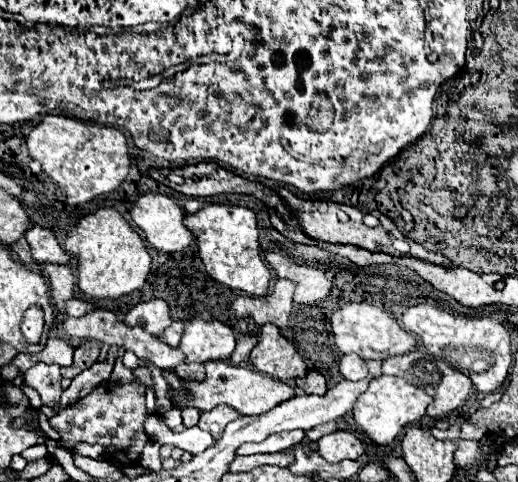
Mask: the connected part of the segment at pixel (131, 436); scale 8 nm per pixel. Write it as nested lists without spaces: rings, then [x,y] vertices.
[[[101,384],[85,398],[77,400],[75,404],[67,408],[59,408],[59,414],[49,418],[51,426],[59,430],[61,434],[61,446],[73,448],[77,442],[89,442],[89,444],[101,444],[103,448],[113,450],[125,450],[127,460],[139,458],[143,446],[149,442],[143,422],[147,420],[145,410],[145,386],[135,384]]]

